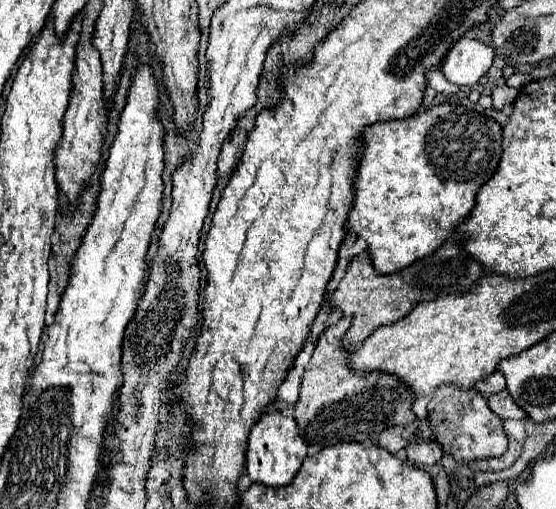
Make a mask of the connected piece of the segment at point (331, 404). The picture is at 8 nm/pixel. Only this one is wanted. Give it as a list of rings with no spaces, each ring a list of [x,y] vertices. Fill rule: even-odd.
[[[343,317],[325,333],[321,333],[317,347],[313,351],[313,357],[309,365],[305,367],[303,373],[303,383],[301,383],[301,393],[299,401],[295,403],[295,421],[299,425],[301,437],[309,445],[319,445],[319,447],[329,447],[337,443],[363,443],[363,441],[375,441],[377,435],[393,425],[411,425],[417,417],[413,413],[413,391],[409,389],[407,383],[403,383],[397,375],[389,375],[385,371],[357,371],[351,367],[351,357],[353,353],[343,347],[343,335],[347,333],[351,325],[351,317]]]

